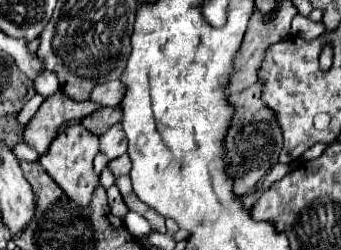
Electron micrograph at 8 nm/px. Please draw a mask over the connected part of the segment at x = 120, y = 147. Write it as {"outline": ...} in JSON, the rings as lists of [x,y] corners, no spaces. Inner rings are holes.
{"outline":[[[116,123],[100,139],[102,139],[100,153],[104,153],[108,159],[116,159],[118,155],[126,153],[126,135],[122,131],[122,125]]]}

